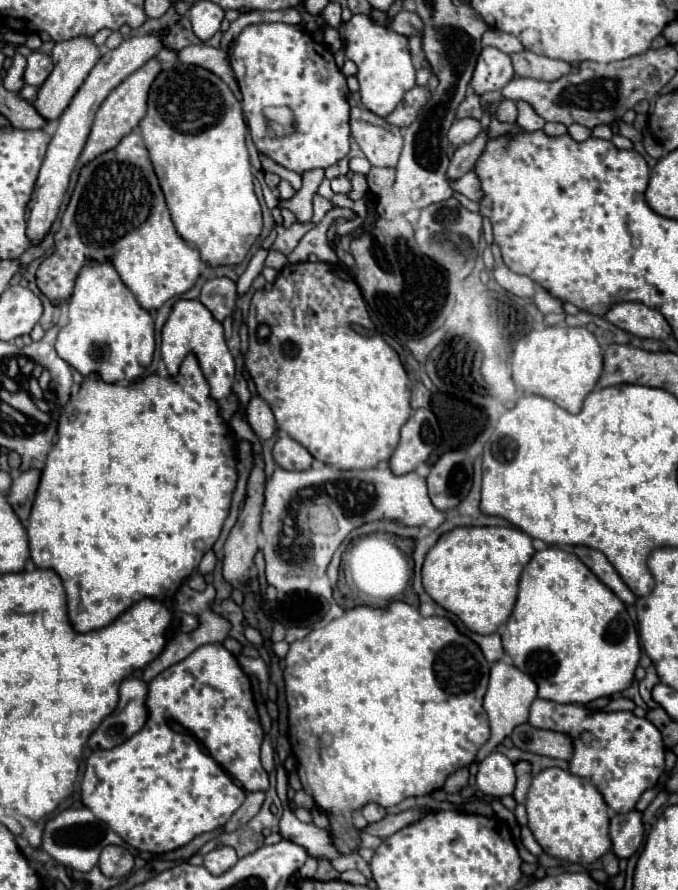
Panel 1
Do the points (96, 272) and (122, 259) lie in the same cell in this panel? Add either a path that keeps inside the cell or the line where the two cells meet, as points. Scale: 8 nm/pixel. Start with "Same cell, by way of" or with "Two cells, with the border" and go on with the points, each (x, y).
Two cells, with the border (73, 287), (77, 273), (83, 268), (83, 265), (90, 263), (92, 260), (100, 262), (109, 260), (128, 288)

